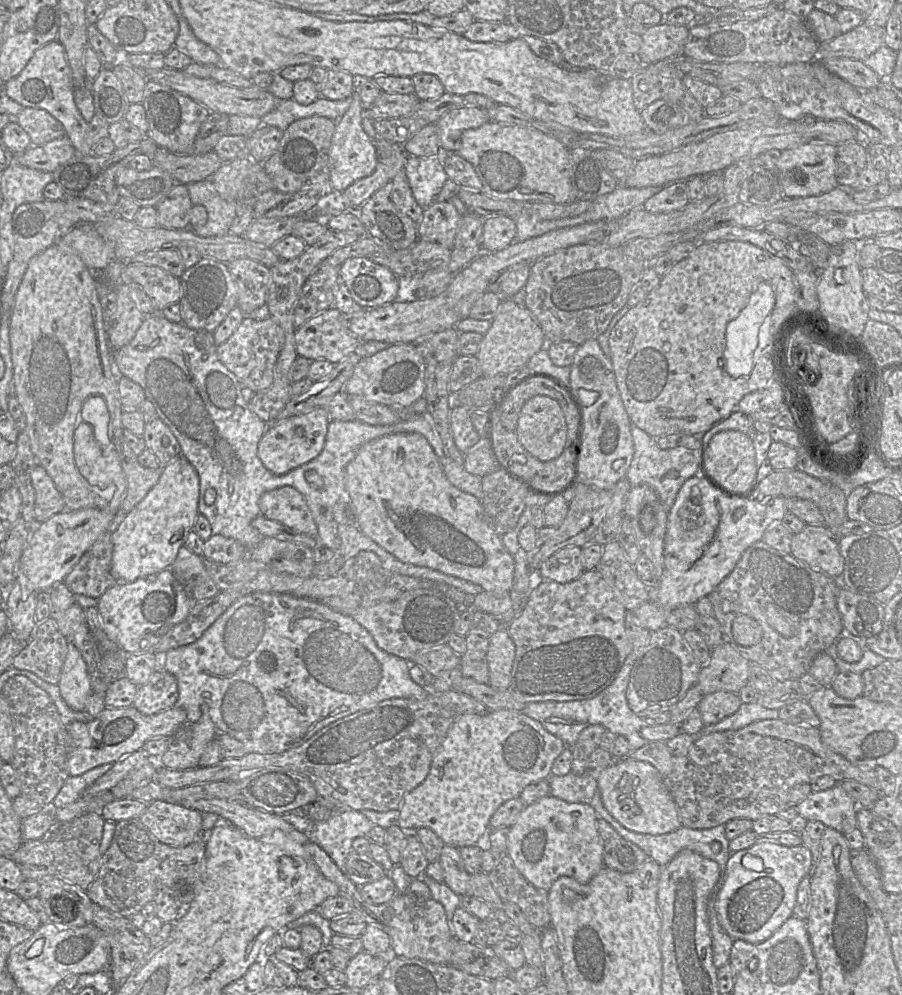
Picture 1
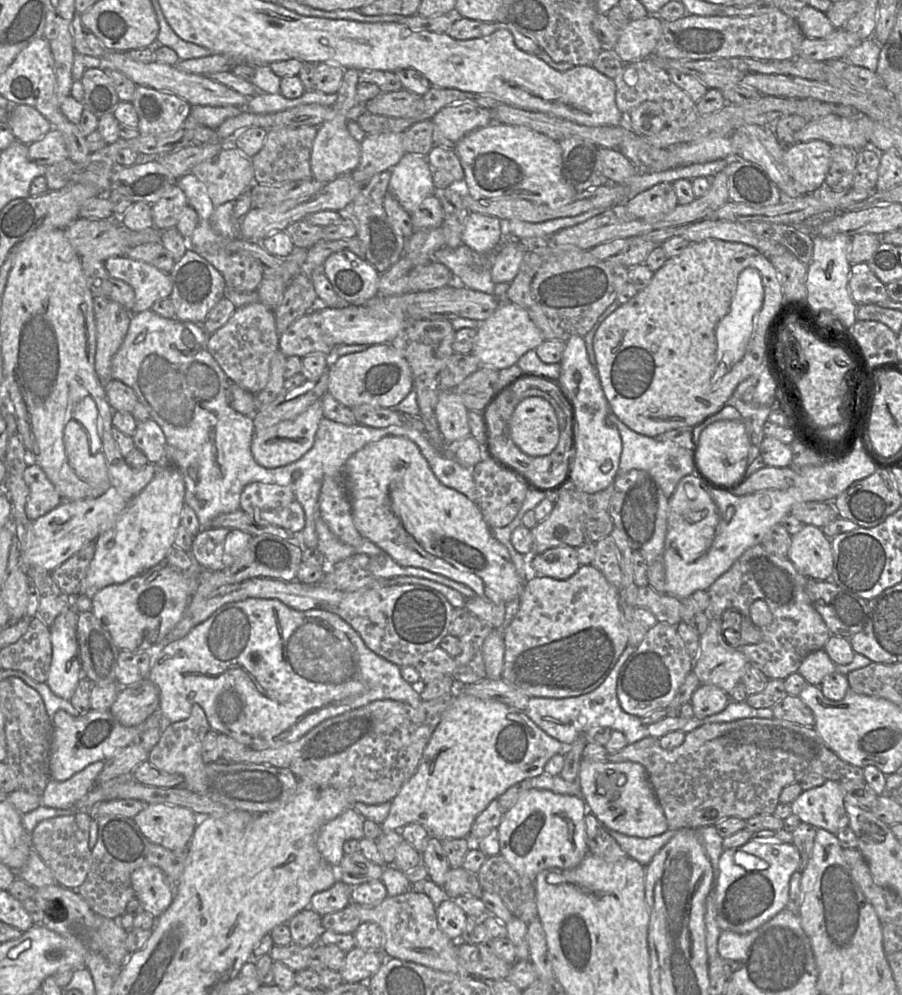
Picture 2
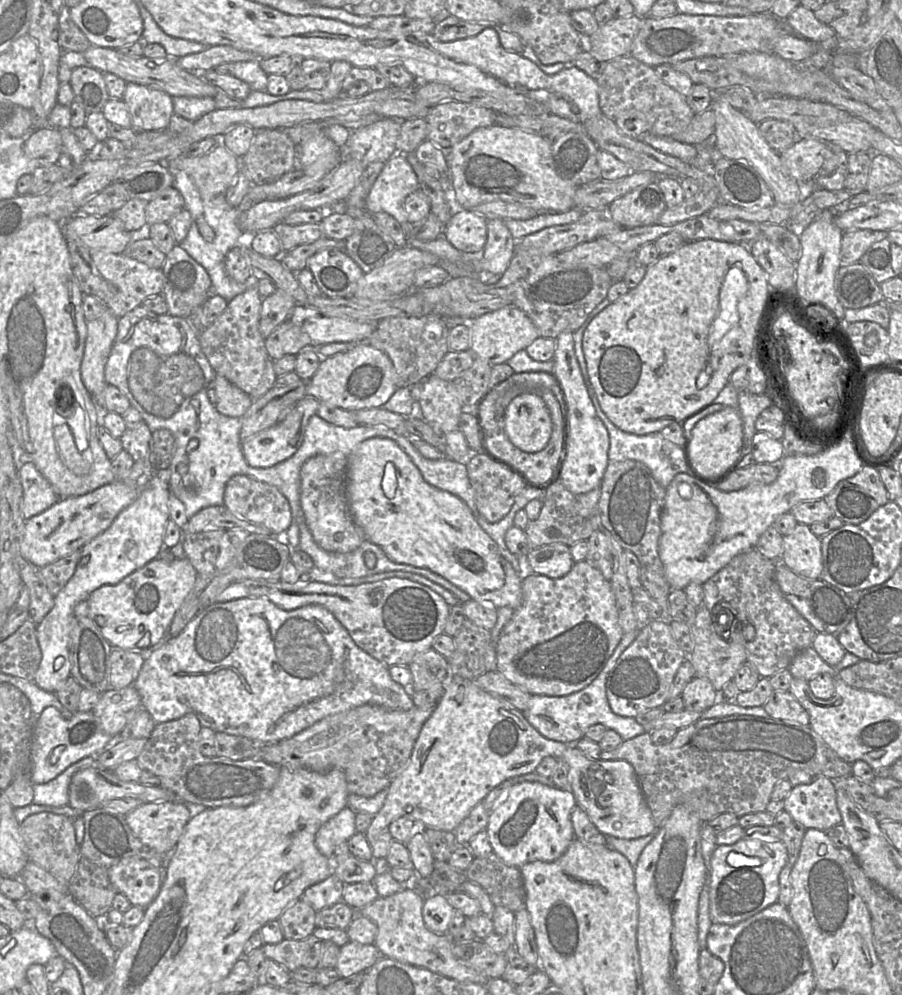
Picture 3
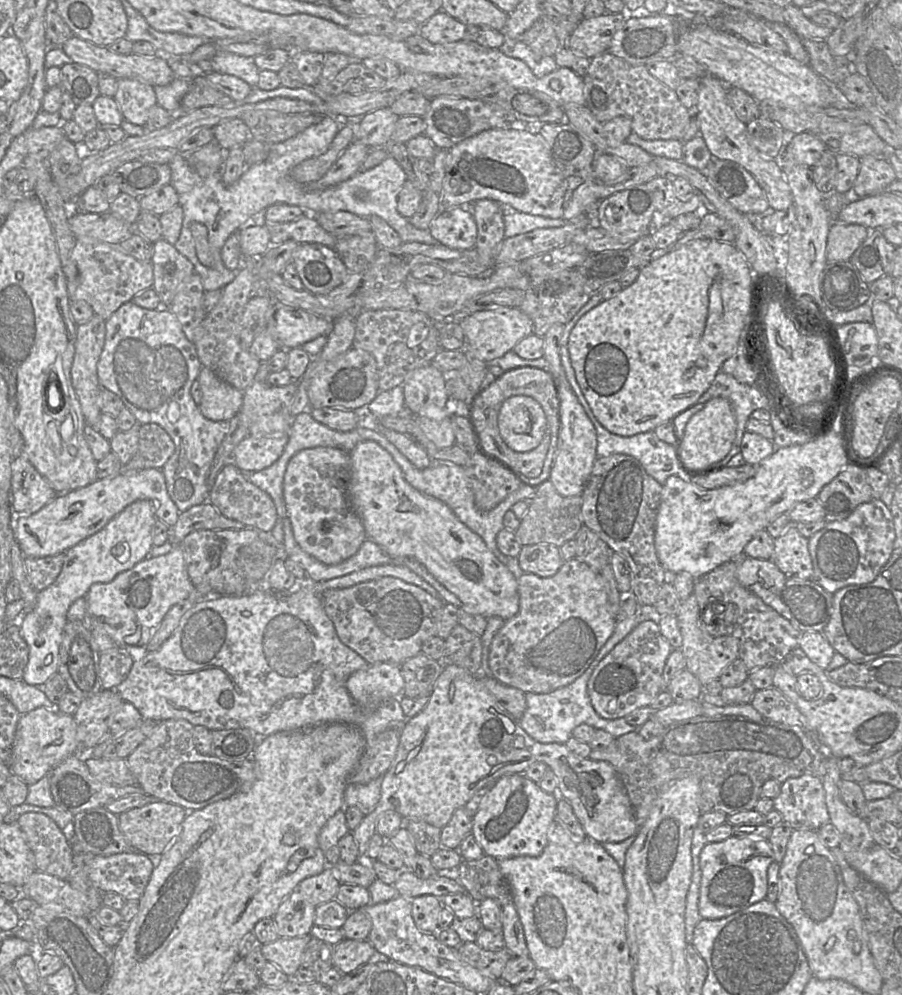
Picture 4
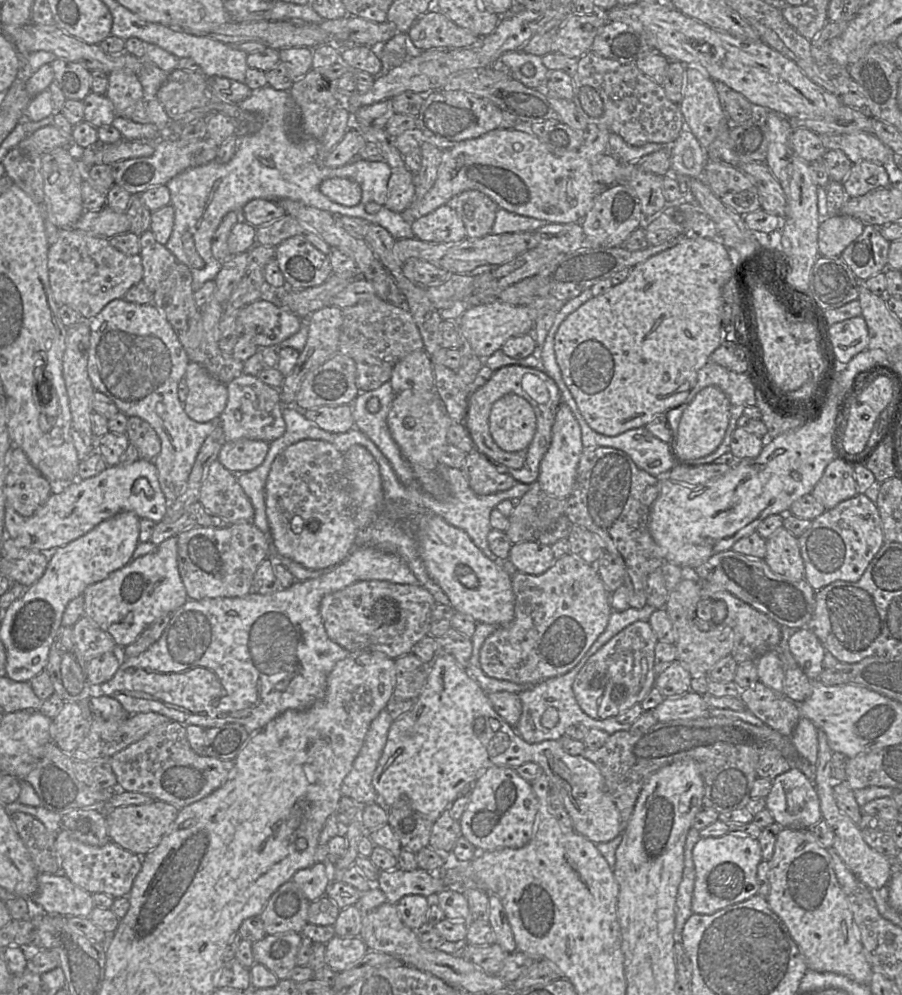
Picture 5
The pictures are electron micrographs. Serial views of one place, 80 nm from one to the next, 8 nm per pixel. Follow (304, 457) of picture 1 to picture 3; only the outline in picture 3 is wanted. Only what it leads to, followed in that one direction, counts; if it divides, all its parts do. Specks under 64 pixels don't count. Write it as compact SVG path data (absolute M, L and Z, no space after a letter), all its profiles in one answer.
M307 396L297 403L280 423L242 441L241 448L248 465L253 468L269 468L293 456L300 448L308 421L316 415L319 405L319 400Z

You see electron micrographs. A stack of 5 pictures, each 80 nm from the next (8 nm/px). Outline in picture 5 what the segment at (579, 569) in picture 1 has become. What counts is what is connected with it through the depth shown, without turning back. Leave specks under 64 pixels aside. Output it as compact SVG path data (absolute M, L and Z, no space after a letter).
M525 541L511 546L508 559L517 571L540 575L554 564L556 557L551 545L538 541Z

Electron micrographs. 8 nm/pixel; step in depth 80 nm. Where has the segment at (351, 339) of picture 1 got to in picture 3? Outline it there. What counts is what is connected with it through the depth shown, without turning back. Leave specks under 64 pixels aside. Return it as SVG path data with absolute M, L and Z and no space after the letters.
M290 321L279 325L265 339L269 359L278 360L284 355L297 355L301 351L315 351L309 335L302 328Z

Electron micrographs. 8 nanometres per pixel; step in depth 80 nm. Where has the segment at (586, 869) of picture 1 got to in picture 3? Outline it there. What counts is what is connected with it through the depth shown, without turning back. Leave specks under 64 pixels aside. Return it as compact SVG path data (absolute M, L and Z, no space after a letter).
M529 781L511 786L502 803L490 813L485 829L493 853L508 866L517 868L529 862L559 859L575 839L570 816L576 806L570 790Z

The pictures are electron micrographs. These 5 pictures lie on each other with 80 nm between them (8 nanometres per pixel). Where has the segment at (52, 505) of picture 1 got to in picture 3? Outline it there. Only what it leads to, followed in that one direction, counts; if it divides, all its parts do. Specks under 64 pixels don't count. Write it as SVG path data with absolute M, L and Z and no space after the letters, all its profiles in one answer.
M33 463L22 464L18 475L23 488L20 512L25 520L40 514L59 500L51 484Z

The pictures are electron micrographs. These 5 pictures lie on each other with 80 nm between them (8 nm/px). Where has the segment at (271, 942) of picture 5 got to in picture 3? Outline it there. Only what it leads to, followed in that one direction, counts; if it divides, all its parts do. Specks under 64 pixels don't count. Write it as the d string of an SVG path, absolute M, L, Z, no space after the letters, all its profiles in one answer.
M312 935L303 940L288 940L284 938L280 943L265 944L261 949L266 958L279 963L292 973L302 967L303 958L314 941L317 940Z

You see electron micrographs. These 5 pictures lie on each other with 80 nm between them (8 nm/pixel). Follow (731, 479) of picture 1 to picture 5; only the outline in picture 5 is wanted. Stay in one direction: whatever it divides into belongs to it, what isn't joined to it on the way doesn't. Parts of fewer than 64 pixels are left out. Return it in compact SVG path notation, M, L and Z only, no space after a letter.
M706 386L686 405L671 447L675 457L693 464L690 460L710 455L722 443L730 419L730 401L717 386Z

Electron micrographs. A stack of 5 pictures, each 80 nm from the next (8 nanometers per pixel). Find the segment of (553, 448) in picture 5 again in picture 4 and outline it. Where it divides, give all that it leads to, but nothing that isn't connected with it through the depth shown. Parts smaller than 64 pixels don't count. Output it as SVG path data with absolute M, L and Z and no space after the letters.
M558 385L560 428L558 445L552 463L549 481L562 496L575 496L583 492L597 455L596 429L575 392Z

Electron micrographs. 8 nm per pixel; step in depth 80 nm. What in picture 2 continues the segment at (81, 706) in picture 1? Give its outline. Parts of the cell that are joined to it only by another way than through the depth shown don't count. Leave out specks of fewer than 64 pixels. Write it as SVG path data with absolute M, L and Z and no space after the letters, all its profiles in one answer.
M73 606L50 625L52 661L46 684L54 694L68 701L83 677L76 639L78 613Z

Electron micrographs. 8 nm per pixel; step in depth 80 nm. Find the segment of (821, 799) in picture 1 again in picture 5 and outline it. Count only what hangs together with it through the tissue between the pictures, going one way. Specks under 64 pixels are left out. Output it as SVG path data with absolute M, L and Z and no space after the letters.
M793 767L772 780L772 788L765 801L766 809L771 812L774 821L784 827L810 829L822 820L815 783L797 768Z

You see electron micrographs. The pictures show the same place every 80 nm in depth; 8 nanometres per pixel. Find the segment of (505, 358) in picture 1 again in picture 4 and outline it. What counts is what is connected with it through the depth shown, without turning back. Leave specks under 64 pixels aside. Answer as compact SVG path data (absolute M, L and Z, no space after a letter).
M499 307L494 310L476 311L466 316L460 325L464 331L465 339L475 355L487 363L512 351L519 341L534 334L532 320L516 307Z

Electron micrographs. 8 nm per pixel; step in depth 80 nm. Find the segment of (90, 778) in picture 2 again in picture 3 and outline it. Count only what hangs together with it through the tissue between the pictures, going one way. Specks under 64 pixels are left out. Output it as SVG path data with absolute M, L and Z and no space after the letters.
M86 757L69 766L55 779L33 785L33 803L36 805L62 807L69 803L69 785L72 776L79 770L98 763L97 757Z

